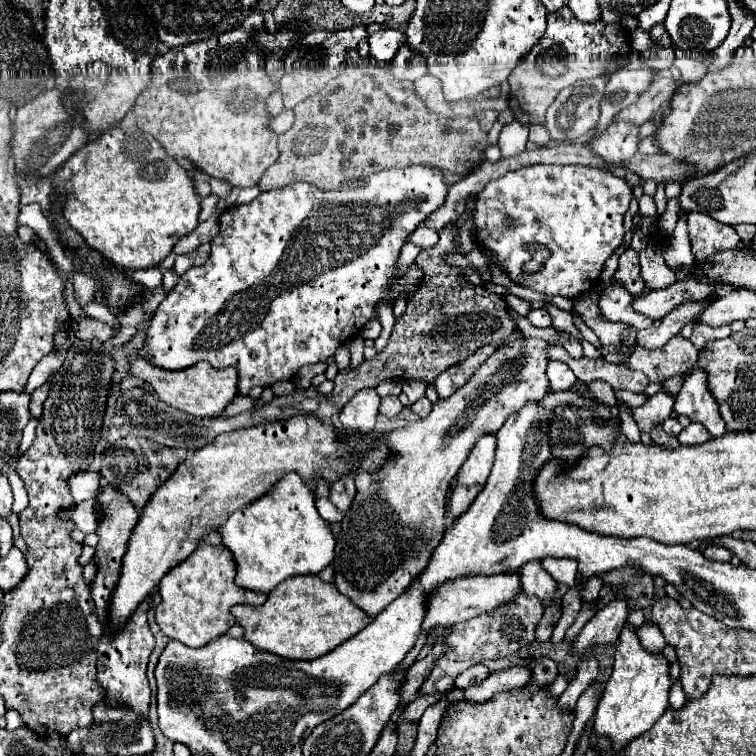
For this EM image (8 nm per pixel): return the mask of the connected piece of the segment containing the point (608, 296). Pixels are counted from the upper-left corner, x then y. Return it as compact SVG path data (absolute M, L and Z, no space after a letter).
M612 282L600 294L600 310L602 310L604 318L608 318L612 322L626 322L626 324L634 326L636 330L640 330L644 326L652 326L652 320L634 312L630 304L632 304L632 294L628 294L628 290L624 290L624 286L620 286L620 282Z

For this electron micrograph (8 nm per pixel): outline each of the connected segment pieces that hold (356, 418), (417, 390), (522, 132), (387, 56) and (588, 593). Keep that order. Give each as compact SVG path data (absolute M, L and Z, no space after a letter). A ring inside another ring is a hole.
M376 388L360 390L340 412L340 422L348 434L370 434L376 424L380 396Z
M404 382L404 394L408 396L410 402L416 402L418 398L424 396L424 390L426 390L426 382Z
M514 120L512 124L506 124L500 132L500 140L498 140L498 146L500 146L500 152L504 158L508 156L516 156L524 150L528 142L528 126L526 124L520 124L518 120Z
M384 28L380 32L374 32L368 38L370 44L370 56L378 62L378 64L386 64L390 62L398 48L406 42L406 36L400 30L392 30L392 28Z
M592 576L592 578L588 578L588 582L586 582L586 586L584 586L584 590L582 590L580 594L582 594L582 598L584 598L586 602L592 602L592 600L598 598L600 588L602 588L602 582L600 582L596 576Z

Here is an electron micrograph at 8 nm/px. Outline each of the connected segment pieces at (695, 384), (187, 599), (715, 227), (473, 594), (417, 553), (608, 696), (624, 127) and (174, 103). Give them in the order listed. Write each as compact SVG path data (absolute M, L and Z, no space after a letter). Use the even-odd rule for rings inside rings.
M692 368L684 378L680 394L676 396L674 410L678 414L686 414L694 422L702 422L708 432L718 438L726 432L726 426L720 418L716 398L712 398L712 392L708 390L706 378L704 368Z
M200 544L190 558L174 566L160 580L162 602L156 606L156 622L160 630L180 640L190 648L202 648L206 642L222 636L230 626L234 626L234 616L230 614L232 604L264 604L266 594L250 592L236 586L236 563L231 551L226 546Z
M688 212L686 224L688 224L692 254L696 258L696 264L700 266L712 262L716 252L736 250L742 244L742 238L736 234L732 226L716 222L714 218L708 218L706 214Z
M512 572L512 574L496 574L496 576L466 576L466 578L456 578L452 582L442 584L428 602L428 614L424 618L420 638L418 638L414 648L406 655L406 658L396 667L395 672L400 674L414 664L416 657L426 643L426 630L428 628L432 628L432 626L450 626L450 624L466 622L466 620L476 618L480 614L492 612L502 604L514 602L514 598L520 592L522 592L520 574L516 574L516 572Z
M510 338L476 370L476 374L472 374L472 378L468 378L460 390L456 390L456 394L446 400L438 400L426 418L392 430L380 438L394 452L392 462L386 462L376 474L362 470L356 474L358 492L352 508L342 520L342 530L336 538L336 558L332 562L336 572L334 584L338 592L350 598L368 618L376 618L410 586L410 582L428 564L430 554L442 540L442 532L446 528L446 492L462 462L468 458L472 446L476 444L476 438L486 432L496 432L504 420L520 410L528 400L542 400L552 392L552 386L546 378L550 346L556 344L544 338Z
M626 626L620 634L616 652L614 652L614 668L606 682L604 694L598 702L596 718L594 718L594 734L608 736L612 746L620 750L624 744L646 732L656 718L664 714L668 708L668 690L670 690L670 664L662 652L648 652L636 634L636 628Z
M612 122L606 132L602 132L594 142L594 152L606 162L622 166L638 150L638 126L628 122Z
M252 12L244 22L244 28L230 32L232 44L218 44L220 38L216 36L204 42L172 48L170 52L158 56L152 64L150 86L138 96L134 104L138 128L152 134L170 156L188 158L208 176L226 180L238 188L256 186L262 172L266 172L266 168L270 168L278 158L278 136L266 130L270 120L270 114L266 112L266 98L276 90L276 84L272 82L275 83L278 76L278 58L264 60L262 50L254 44L256 40L252 38L252 32L262 26L262 12Z

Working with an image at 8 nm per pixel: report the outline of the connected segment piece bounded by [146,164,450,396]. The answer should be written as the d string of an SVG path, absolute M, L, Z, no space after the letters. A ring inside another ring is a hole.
M418 164L418 166L382 170L378 174L372 174L368 180L352 182L348 186L342 186L338 190L328 190L328 192L324 192L308 182L296 182L296 184L280 188L280 190L262 192L250 204L232 206L232 208L224 210L224 214L220 216L220 232L210 242L212 252L210 252L210 258L206 260L206 264L202 264L198 268L190 268L186 274L182 274L178 278L178 284L160 302L160 306L156 308L156 312L150 320L150 328L148 328L148 336L146 336L150 362L160 368L166 368L166 370L182 370L200 360L210 362L214 368L236 368L240 374L240 396L246 396L250 392L250 388L254 388L254 386L270 386L278 380L292 380L292 376L302 366L324 362L328 356L332 356L336 352L336 348L340 344L344 344L346 340L356 336L368 320L376 318L376 304L380 300L392 302L402 292L406 292L408 296L416 292L416 288L422 280L420 278L422 272L416 268L416 264L412 264L410 270L400 280L394 278L394 264L396 264L396 258L400 254L400 248L406 242L408 234L414 232L416 226L420 222L424 222L426 216L430 216L440 204L444 204L448 188L450 186L444 182L444 172L440 168Z

